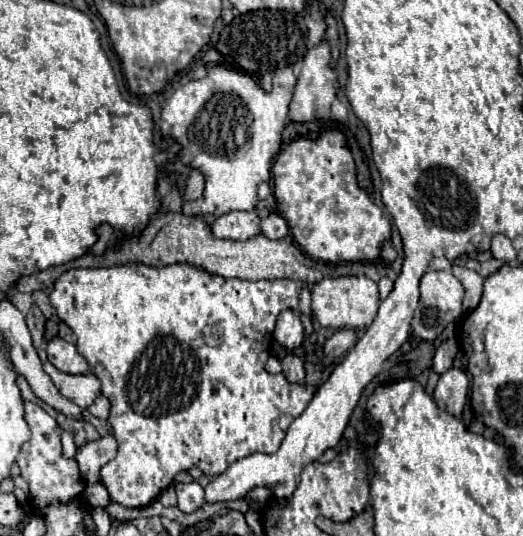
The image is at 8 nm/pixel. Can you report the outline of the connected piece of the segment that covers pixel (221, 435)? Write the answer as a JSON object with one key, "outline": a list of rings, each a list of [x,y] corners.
{"outline":[[[128,263],[118,267],[94,267],[94,269],[70,269],[64,275],[58,277],[52,293],[50,303],[56,309],[56,315],[74,331],[76,335],[76,349],[82,357],[86,357],[92,373],[102,381],[102,395],[106,395],[112,403],[108,423],[112,427],[112,433],[118,441],[118,455],[108,461],[100,469],[100,481],[108,489],[108,495],[114,503],[120,503],[122,507],[146,507],[150,505],[160,491],[164,491],[174,477],[180,471],[188,471],[190,467],[198,465],[204,475],[220,475],[226,471],[228,465],[234,461],[248,457],[252,453],[274,453],[278,451],[286,429],[290,427],[292,419],[296,419],[310,399],[314,397],[318,383],[322,383],[322,361],[316,353],[305,356],[306,383],[288,383],[284,373],[272,375],[264,369],[262,359],[262,345],[246,345],[246,333],[248,337],[256,337],[252,333],[258,333],[258,327],[262,327],[262,315],[270,311],[270,301],[298,301],[298,291],[294,281],[290,279],[260,279],[260,281],[246,281],[246,279],[226,279],[214,273],[208,273],[202,267],[194,267],[188,263],[176,263],[176,265],[164,265],[164,267],[148,267],[144,263]]]}

